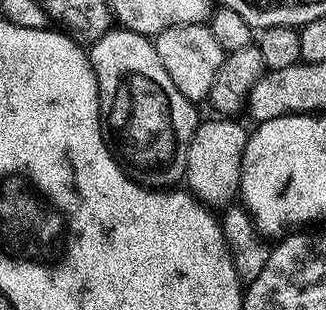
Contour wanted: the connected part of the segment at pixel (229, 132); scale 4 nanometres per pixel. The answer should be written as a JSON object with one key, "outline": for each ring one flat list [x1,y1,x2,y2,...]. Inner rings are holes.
{"outline":[[212,116,209,122,201,121,186,152,186,183,188,182,189,186,187,189,212,208,227,207,240,192,242,160,249,131,244,130,242,123,232,121,236,120,228,116]]}

